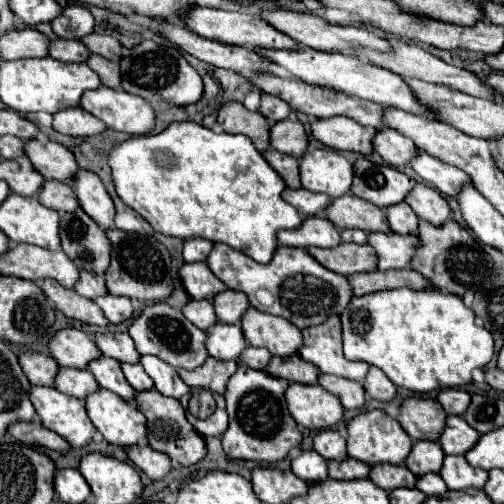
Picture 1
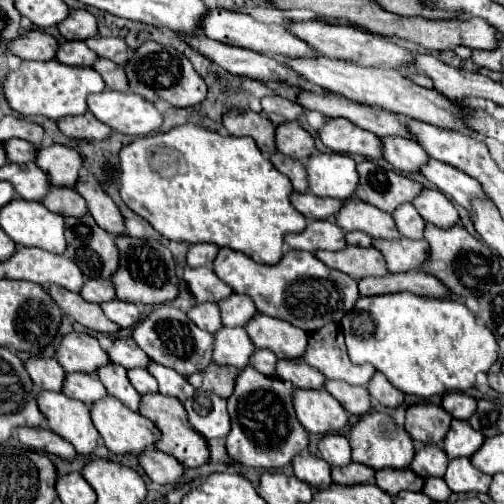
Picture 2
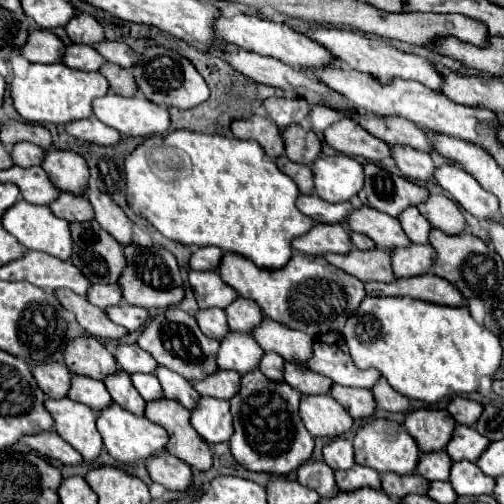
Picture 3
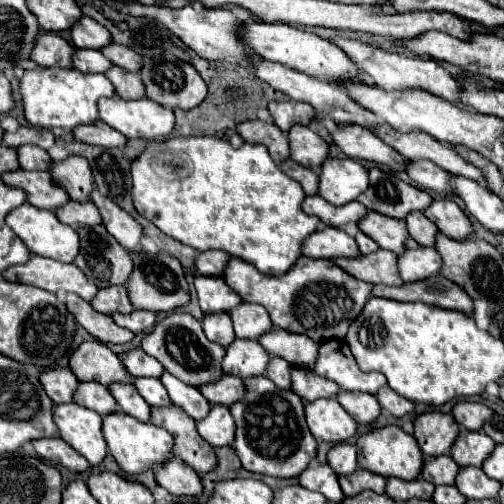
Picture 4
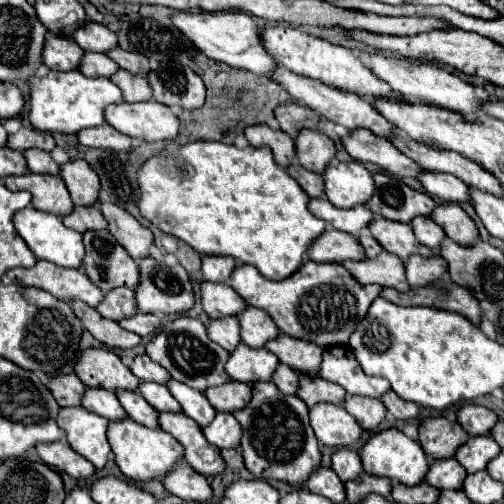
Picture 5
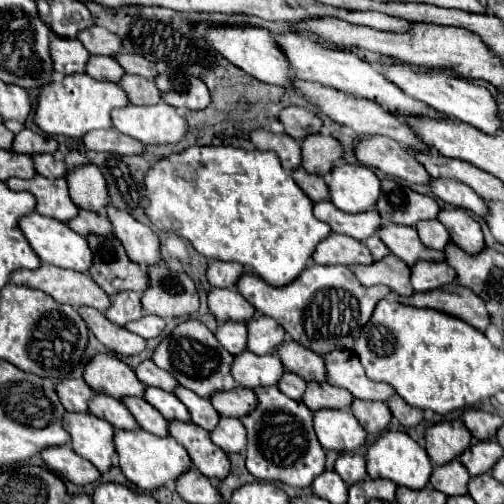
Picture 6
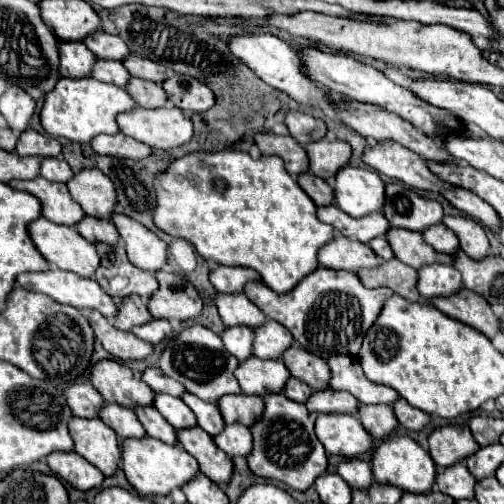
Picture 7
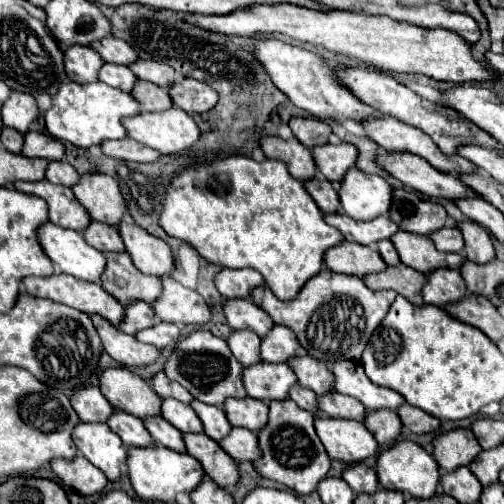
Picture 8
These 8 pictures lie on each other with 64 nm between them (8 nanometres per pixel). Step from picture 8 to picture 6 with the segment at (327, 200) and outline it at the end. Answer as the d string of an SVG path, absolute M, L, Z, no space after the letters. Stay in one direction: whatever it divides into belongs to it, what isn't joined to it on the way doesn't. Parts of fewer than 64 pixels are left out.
M298 166L296 170L292 170L292 178L296 180L296 184L308 194L308 198L312 202L320 202L328 198L328 186L324 182L324 178L308 174L302 166Z

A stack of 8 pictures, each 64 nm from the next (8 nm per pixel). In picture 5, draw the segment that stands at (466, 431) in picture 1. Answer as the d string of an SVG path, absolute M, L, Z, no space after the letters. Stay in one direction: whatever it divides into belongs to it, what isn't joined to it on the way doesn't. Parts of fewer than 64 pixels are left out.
M468 436L468 440L456 450L454 458L466 468L466 472L486 470L486 464L500 452L500 446L492 436Z

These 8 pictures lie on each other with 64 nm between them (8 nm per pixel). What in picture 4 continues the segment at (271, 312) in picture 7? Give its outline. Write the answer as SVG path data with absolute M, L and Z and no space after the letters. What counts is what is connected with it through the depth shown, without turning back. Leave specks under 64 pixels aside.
M232 256L228 268L224 268L224 282L228 282L244 302L264 306L274 326L306 334L314 342L344 338L350 322L362 312L366 300L372 296L370 284L352 278L332 260L308 260L308 256L302 256L292 266L292 272L286 272L284 276L264 276L246 260L236 260L236 256Z

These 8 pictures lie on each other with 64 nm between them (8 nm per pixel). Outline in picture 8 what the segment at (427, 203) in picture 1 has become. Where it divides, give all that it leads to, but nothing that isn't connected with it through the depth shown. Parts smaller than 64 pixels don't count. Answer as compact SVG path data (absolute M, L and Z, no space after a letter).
M470 220L454 222L454 226L458 226L464 236L464 254L468 260L478 262L478 264L486 264L492 258L496 258L492 240L484 228L480 228L476 222L470 222Z

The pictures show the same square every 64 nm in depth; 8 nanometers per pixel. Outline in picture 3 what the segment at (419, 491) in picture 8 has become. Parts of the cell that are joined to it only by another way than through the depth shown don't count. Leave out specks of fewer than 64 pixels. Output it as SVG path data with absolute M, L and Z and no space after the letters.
M374 418L374 420L368 420L354 436L352 440L354 444L354 460L356 464L362 464L362 466L368 466L368 468L374 468L376 472L394 472L394 474L408 474L408 472L414 472L416 464L418 464L418 456L420 456L420 450L414 442L414 438L406 432L406 428L394 420L388 420L388 418Z

